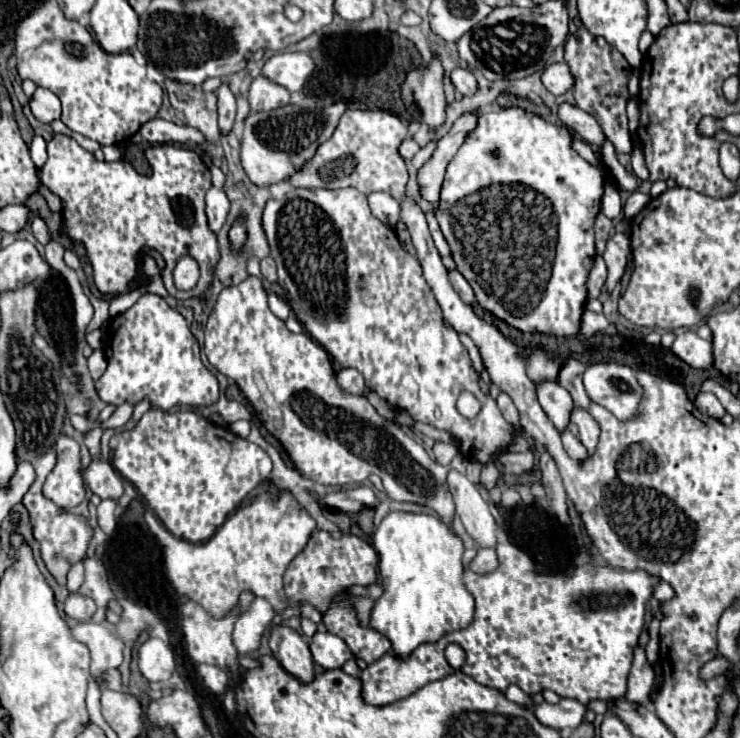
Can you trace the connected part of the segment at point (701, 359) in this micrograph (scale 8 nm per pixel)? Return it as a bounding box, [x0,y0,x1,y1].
[672,330,714,370]

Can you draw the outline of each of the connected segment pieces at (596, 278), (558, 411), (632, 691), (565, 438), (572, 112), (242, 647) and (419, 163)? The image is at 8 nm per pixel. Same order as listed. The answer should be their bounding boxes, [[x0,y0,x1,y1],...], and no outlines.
[[586,256,606,298],[536,382,574,432],[626,648,654,706],[562,430,588,460],[558,104,606,148],[234,598,274,654],[412,142,436,168]]

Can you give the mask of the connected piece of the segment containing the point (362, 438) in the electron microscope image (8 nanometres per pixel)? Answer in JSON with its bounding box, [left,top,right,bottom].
[204,276,454,522]

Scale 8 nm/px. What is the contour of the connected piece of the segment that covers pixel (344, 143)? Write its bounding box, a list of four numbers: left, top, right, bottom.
[288,108,408,200]

